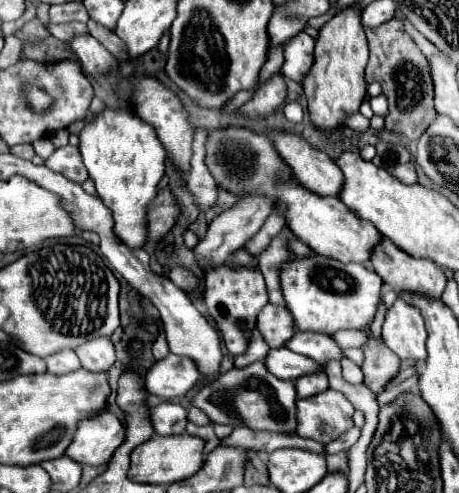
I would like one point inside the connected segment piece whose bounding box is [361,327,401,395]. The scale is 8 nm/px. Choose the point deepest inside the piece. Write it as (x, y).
(381, 364)

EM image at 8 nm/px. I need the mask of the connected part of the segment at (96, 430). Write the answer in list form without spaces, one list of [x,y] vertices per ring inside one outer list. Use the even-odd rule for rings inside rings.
[[[101,411],[99,415],[79,423],[75,439],[67,447],[65,455],[81,465],[105,465],[111,455],[123,443],[125,429],[121,421],[111,411]]]

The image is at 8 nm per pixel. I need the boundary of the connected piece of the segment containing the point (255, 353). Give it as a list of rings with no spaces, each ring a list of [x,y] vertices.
[[[253,329],[249,349],[243,355],[235,357],[235,367],[245,367],[245,365],[249,365],[249,363],[253,363],[257,359],[263,359],[267,353],[269,353],[269,345],[265,343],[261,331],[259,329]]]

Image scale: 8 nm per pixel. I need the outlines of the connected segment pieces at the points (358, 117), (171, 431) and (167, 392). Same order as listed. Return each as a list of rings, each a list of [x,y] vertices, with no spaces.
[[[351,113],[351,115],[345,119],[345,123],[349,123],[349,127],[355,129],[355,131],[365,131],[365,129],[369,127],[369,119],[363,117],[361,113]]]
[[[161,403],[151,411],[157,435],[179,435],[187,425],[187,409],[177,403]]]
[[[169,353],[147,371],[145,387],[161,399],[173,399],[189,393],[199,379],[201,373],[193,359]]]

